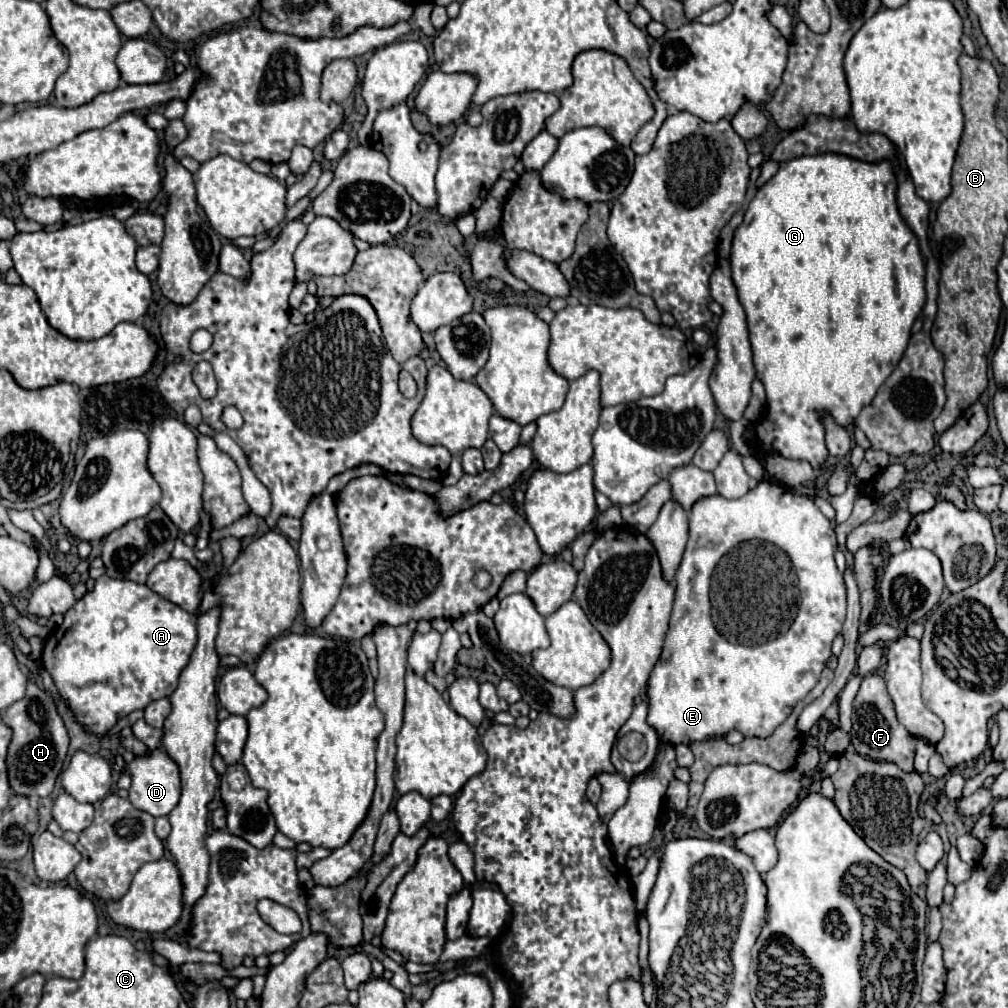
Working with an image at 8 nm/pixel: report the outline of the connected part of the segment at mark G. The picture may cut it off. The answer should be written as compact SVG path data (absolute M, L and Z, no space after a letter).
M825 153L825 155L799 157L799 159L781 163L777 175L769 183L765 183L747 205L745 219L737 227L735 237L733 237L731 271L733 271L733 283L739 293L739 301L747 313L747 327L751 335L751 349L753 349L753 363L755 363L757 379L761 379L767 391L769 411L763 415L763 419L755 423L755 437L763 453L773 451L785 459L809 461L813 469L827 471L829 451L825 449L825 425L823 425L825 415L831 415L835 423L841 427L853 425L861 409L873 401L877 389L889 377L889 371L897 367L909 343L911 325L925 305L925 267L923 267L918 239L897 211L895 189L897 189L897 179L893 175L891 163L865 163L865 161L845 157L845 155Z

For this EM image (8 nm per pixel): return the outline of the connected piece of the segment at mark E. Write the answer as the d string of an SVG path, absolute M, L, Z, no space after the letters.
M761 481L753 491L745 493L741 499L721 499L713 495L709 499L699 499L691 513L689 513L689 541L681 561L681 567L675 575L675 605L673 615L665 639L665 647L661 653L659 663L651 671L647 683L647 697L649 697L649 717L647 723L659 733L661 741L679 745L679 743L693 743L713 735L725 735L729 729L739 729L745 737L765 737L777 725L781 725L791 709L815 687L825 667L825 661L831 657L833 639L841 633L845 621L845 581L835 565L835 525L819 511L819 507L805 495L795 495L791 489L773 483Z

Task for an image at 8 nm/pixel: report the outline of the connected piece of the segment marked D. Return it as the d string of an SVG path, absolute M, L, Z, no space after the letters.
M155 749L145 757L135 757L129 763L129 773L131 773L131 789L129 789L129 801L133 807L153 815L153 817L163 817L169 815L169 811L177 805L179 795L181 795L181 785L179 785L179 769L173 763L173 759L163 751Z

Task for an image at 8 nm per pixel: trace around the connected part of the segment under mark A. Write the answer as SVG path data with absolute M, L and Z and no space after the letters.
M101 575L95 581L95 589L85 593L67 613L65 621L45 641L41 663L55 681L61 699L71 709L75 721L85 733L105 737L121 717L135 709L145 709L151 701L169 697L179 673L189 661L189 655L197 643L197 617L189 615L181 607L161 599L149 591L147 585L125 583Z

